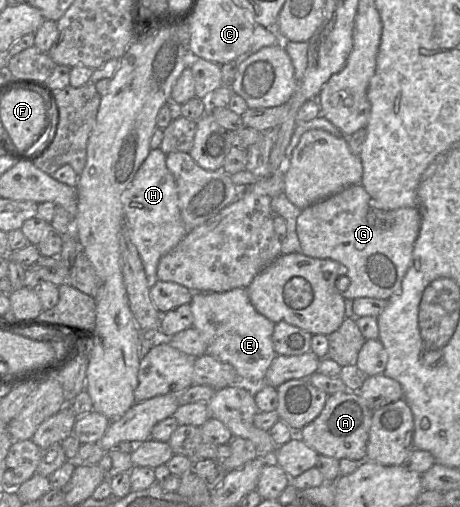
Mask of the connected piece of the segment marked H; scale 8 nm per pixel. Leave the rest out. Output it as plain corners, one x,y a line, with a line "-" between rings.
160,148
150,150
132,181
123,191
121,202
124,208
125,222
129,230
130,239
139,253
145,270
147,284
151,288
158,281
157,267
160,259
174,249
186,235
186,229
181,219
178,204
176,181
166,165
166,154

